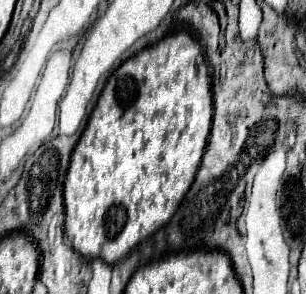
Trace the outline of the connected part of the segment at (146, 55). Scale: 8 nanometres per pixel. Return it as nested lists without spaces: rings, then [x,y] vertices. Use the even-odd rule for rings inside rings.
[[[187,31],[139,51],[109,77],[65,177],[65,235],[79,255],[115,265],[173,217],[199,169],[211,115],[207,59]]]

